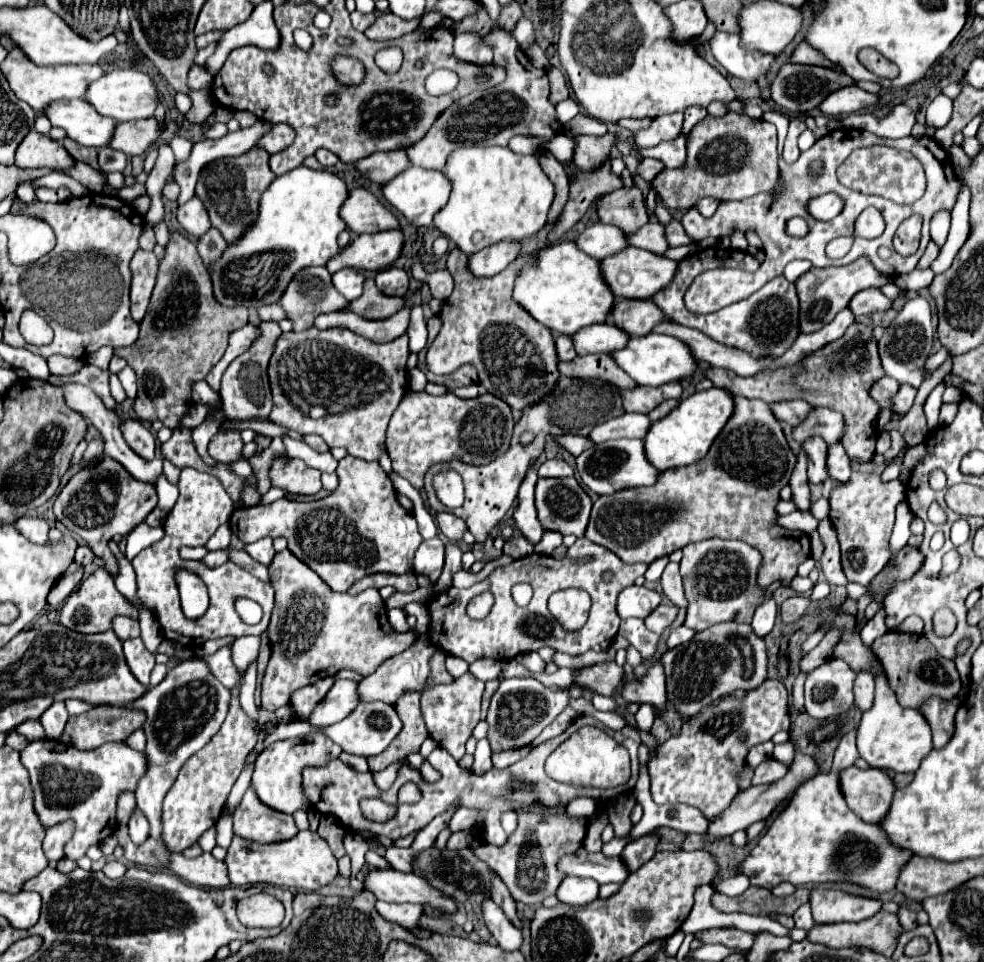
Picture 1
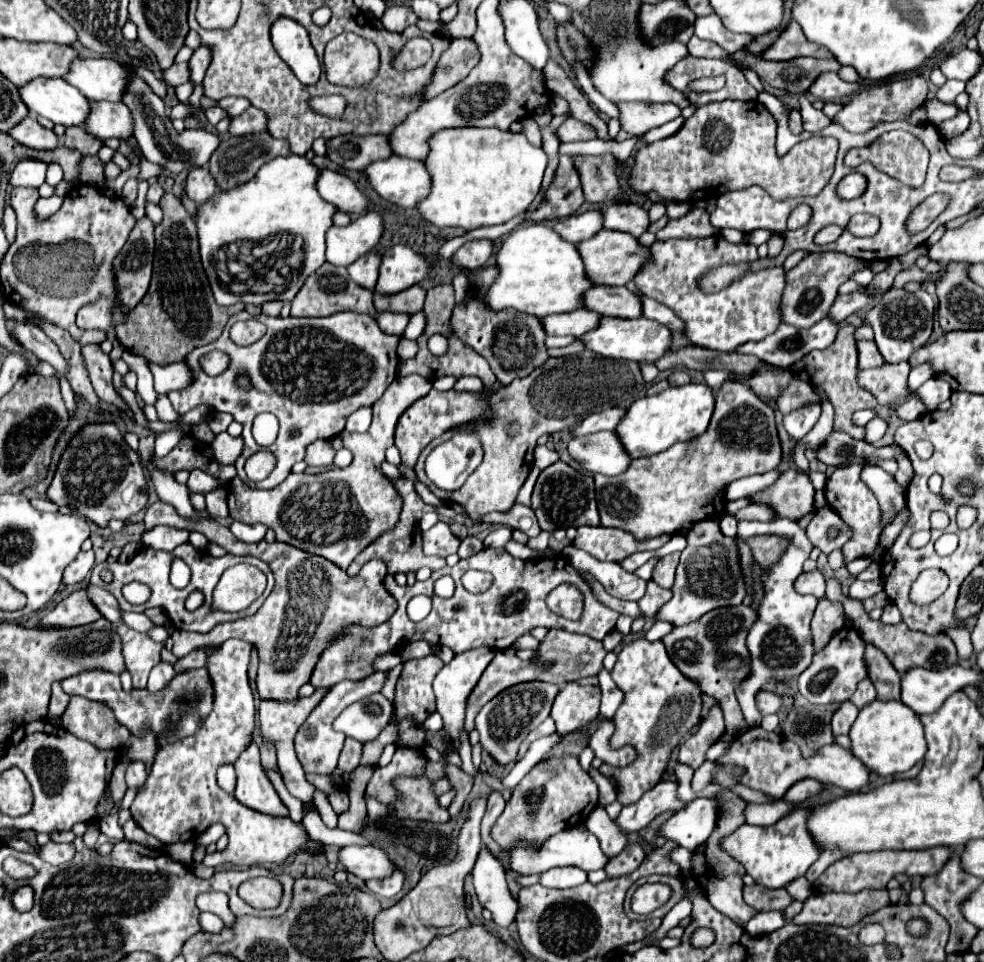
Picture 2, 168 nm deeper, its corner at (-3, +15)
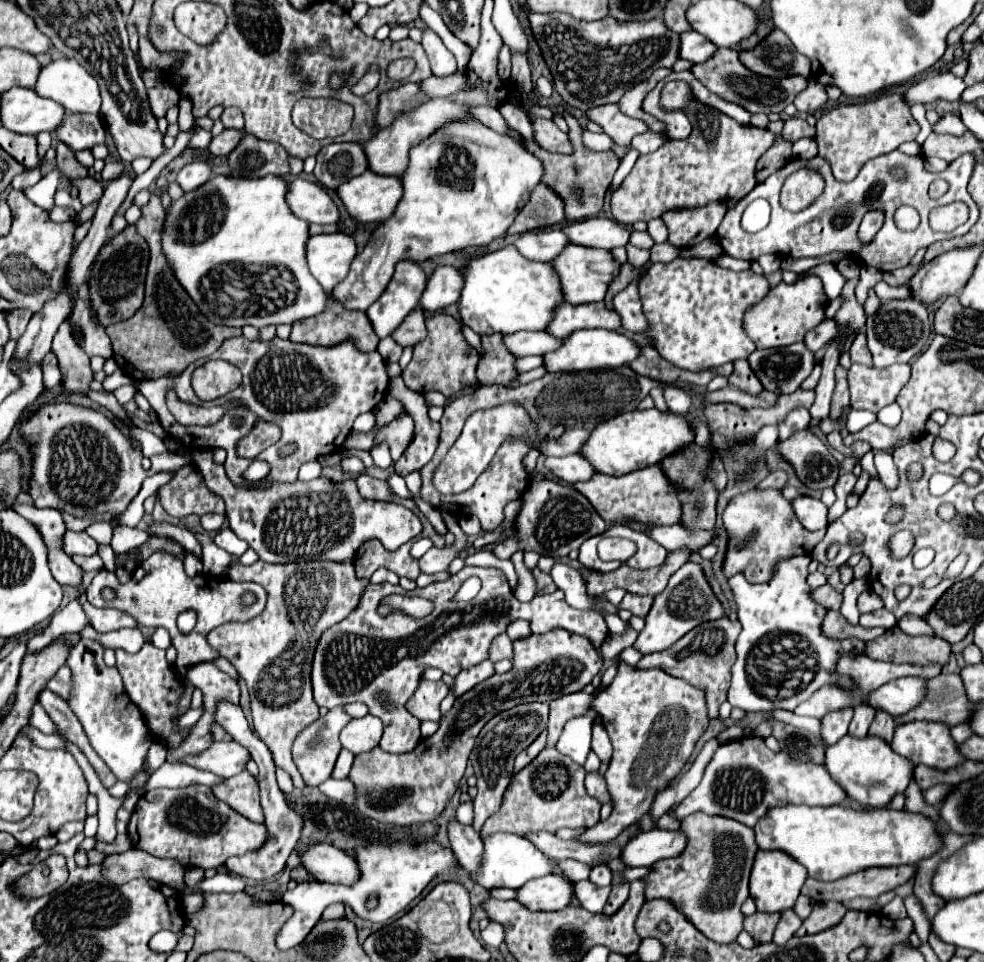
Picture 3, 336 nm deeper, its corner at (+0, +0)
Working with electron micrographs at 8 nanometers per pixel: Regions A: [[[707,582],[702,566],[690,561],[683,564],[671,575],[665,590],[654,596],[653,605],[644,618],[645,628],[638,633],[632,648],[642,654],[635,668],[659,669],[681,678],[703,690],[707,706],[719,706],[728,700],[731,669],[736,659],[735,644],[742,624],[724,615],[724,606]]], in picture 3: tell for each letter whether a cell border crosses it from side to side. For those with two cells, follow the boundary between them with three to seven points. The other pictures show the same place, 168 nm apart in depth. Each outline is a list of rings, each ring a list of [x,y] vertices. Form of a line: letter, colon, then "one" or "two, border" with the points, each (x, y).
A: two, border (723, 615), (717, 619), (703, 621), (668, 647), (646, 653), (642, 656)

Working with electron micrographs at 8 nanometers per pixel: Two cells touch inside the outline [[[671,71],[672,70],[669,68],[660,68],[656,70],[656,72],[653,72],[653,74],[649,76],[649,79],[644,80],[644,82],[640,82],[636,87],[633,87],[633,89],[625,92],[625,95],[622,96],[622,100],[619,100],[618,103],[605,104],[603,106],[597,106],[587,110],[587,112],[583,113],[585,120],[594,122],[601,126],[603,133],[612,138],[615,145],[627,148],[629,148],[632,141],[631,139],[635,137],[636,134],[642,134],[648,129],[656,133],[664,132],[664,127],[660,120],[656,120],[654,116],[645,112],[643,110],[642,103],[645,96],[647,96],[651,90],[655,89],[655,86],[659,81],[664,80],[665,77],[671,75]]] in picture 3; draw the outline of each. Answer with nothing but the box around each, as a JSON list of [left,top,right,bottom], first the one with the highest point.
[[618,68,672,132],[583,103,648,148]]

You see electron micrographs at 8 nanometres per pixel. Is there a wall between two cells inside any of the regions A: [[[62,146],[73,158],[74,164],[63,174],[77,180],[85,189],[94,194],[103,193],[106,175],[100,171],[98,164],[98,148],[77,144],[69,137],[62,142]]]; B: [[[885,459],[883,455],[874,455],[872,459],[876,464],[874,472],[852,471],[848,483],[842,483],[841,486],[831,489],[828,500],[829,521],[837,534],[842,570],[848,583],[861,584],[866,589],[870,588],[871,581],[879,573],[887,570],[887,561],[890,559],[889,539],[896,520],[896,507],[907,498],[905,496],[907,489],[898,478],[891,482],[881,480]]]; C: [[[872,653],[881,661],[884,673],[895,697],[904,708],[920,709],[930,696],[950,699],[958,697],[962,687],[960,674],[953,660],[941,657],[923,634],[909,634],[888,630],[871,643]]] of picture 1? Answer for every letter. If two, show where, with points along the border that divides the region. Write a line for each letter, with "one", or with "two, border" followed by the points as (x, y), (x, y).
A: two, border (74, 161), (84, 161), (99, 171)
B: one
C: one

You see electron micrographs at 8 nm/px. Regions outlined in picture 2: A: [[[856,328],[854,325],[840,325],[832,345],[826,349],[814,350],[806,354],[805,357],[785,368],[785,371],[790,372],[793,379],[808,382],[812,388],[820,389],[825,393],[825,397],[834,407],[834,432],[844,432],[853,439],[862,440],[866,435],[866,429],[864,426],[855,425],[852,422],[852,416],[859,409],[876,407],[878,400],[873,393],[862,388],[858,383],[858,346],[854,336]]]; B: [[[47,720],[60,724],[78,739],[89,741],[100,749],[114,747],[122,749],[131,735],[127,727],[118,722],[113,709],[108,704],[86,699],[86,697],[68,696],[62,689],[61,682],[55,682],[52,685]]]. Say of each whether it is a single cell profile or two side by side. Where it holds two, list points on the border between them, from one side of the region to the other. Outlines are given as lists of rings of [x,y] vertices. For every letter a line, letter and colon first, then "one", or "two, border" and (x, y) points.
A: one
B: two, border (70, 696), (57, 720), (58, 722)

